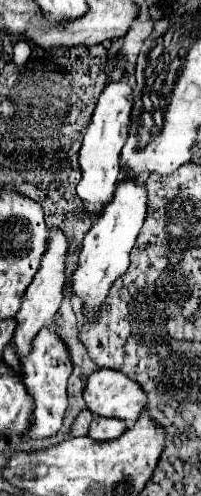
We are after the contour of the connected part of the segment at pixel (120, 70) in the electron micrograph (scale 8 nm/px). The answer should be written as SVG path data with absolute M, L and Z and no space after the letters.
M122 50L114 52L114 54L108 54L102 64L100 64L100 70L108 74L108 82L112 80L120 80L120 76L124 76L128 72L128 58L122 54Z

